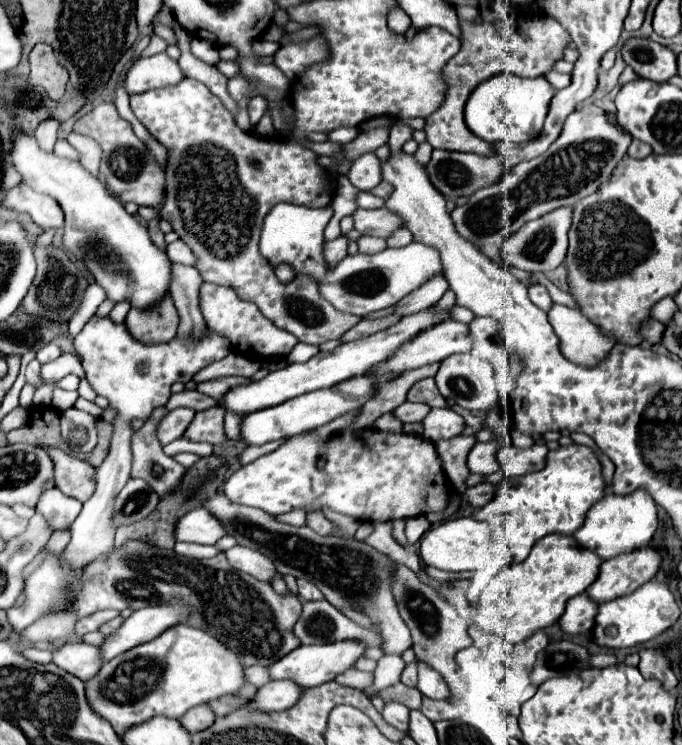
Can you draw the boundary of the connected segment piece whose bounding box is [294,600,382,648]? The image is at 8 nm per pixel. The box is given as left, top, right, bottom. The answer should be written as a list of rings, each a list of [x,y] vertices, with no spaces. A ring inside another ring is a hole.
[[[304,602],[302,616],[294,628],[302,644],[326,644],[332,640],[368,640],[368,646],[382,648],[382,636],[362,628],[348,616],[344,616],[330,602]],[[336,628],[336,630],[334,630]]]

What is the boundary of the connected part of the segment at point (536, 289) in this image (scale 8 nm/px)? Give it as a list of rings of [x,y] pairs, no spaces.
[[[540,284],[530,286],[530,300],[532,300],[540,310],[550,310],[550,306],[552,306],[552,298],[550,298],[548,290],[546,290],[544,286],[540,286]]]

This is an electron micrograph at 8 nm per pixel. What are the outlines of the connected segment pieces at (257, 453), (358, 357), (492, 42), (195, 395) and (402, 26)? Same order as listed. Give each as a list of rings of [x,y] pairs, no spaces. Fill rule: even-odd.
[[[282,438],[282,440],[274,440],[274,442],[268,442],[268,444],[264,444],[264,446],[248,446],[248,448],[244,450],[244,454],[240,456],[240,462],[242,462],[242,464],[252,462],[252,460],[260,458],[262,454],[268,454],[268,452],[276,450],[276,448],[282,446],[284,442],[286,442],[286,438]]]
[[[422,310],[416,312],[412,316],[404,316],[400,322],[396,322],[394,326],[380,330],[364,340],[356,340],[356,342],[348,342],[348,344],[340,344],[336,346],[332,352],[318,352],[314,358],[310,358],[304,364],[290,364],[282,370],[274,370],[270,372],[266,378],[252,382],[248,386],[236,386],[232,388],[226,396],[224,402],[220,402],[220,406],[224,410],[236,412],[236,414],[250,414],[256,410],[264,410],[270,406],[276,406],[284,400],[302,396],[304,392],[312,392],[316,388],[330,388],[332,384],[338,384],[340,380],[348,380],[352,376],[360,376],[364,372],[368,372],[372,366],[388,360],[402,344],[406,344],[408,340],[412,340],[416,334],[432,328],[434,324],[440,324],[442,320],[450,318],[450,310]]]
[[[518,12],[514,20],[506,16],[498,22],[464,20],[460,22],[460,30],[462,30],[462,48],[442,68],[442,78],[446,82],[444,102],[426,118],[424,132],[432,148],[474,152],[480,156],[488,156],[494,154],[492,144],[474,136],[464,124],[464,104],[470,92],[486,78],[500,72],[510,72],[524,78],[536,78],[548,74],[552,66],[564,58],[564,50],[572,38],[556,18],[542,12],[532,12],[532,14]]]
[[[184,390],[180,394],[172,394],[168,404],[166,404],[168,410],[174,410],[178,406],[188,406],[192,410],[206,410],[206,408],[216,406],[216,400],[198,392],[198,390]]]
[[[393,8],[388,15],[388,26],[396,34],[404,34],[410,27],[409,16],[400,8]]]

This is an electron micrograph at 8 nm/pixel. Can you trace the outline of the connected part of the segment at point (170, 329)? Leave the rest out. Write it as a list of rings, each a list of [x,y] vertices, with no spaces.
[[[170,292],[150,308],[130,308],[126,326],[138,340],[146,344],[172,340],[178,330],[178,312],[174,308]]]

